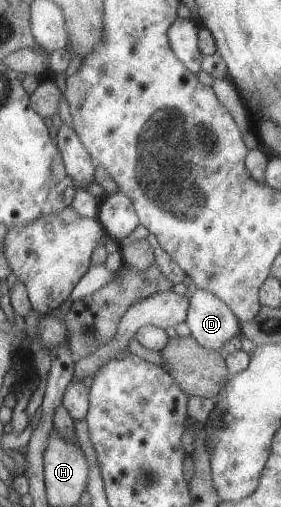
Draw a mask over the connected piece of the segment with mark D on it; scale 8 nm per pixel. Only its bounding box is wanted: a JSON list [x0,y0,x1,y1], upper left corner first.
[185,289,240,353]

